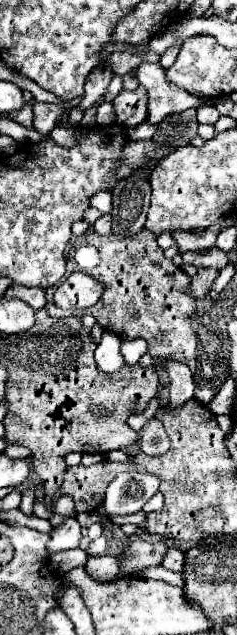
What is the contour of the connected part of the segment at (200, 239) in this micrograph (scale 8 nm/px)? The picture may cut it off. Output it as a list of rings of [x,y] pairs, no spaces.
[[[221,221],[213,223],[211,227],[207,227],[201,233],[183,233],[183,231],[175,231],[173,237],[177,241],[177,247],[181,253],[187,251],[207,251],[215,245],[215,237],[221,231]]]

